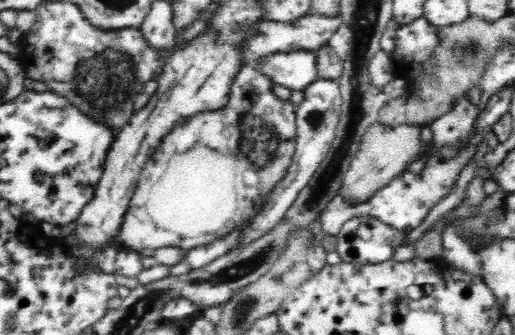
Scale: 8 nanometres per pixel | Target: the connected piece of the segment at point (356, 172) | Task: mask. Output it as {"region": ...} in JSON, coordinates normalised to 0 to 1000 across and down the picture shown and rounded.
{"region":[[[730,361],[715,379],[703,409],[699,442],[685,466],[680,507],[664,540],[658,579],[680,609],[711,603],[726,576],[746,561],[763,531],[792,507],[796,487],[823,469],[833,451],[831,430],[817,412],[817,379],[769,373],[759,379]]]}

